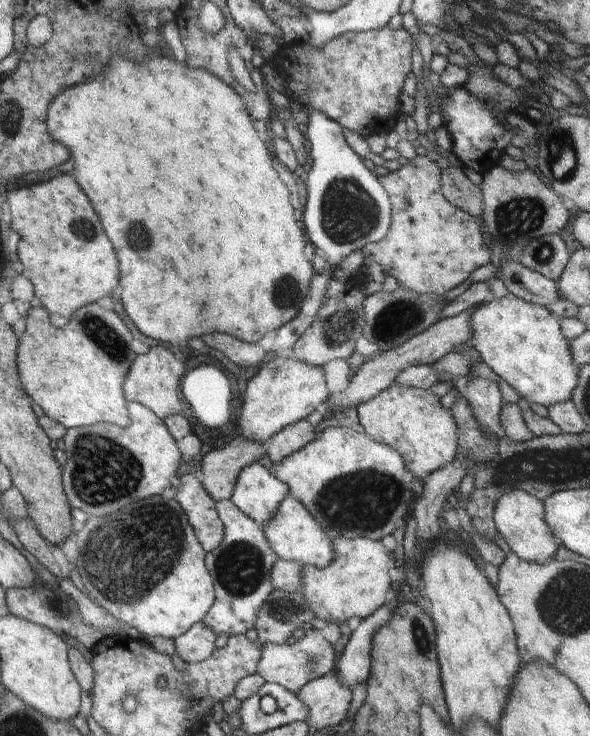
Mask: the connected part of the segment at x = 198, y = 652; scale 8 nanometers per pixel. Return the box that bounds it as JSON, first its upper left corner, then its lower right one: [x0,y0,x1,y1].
[174,622,215,663]

